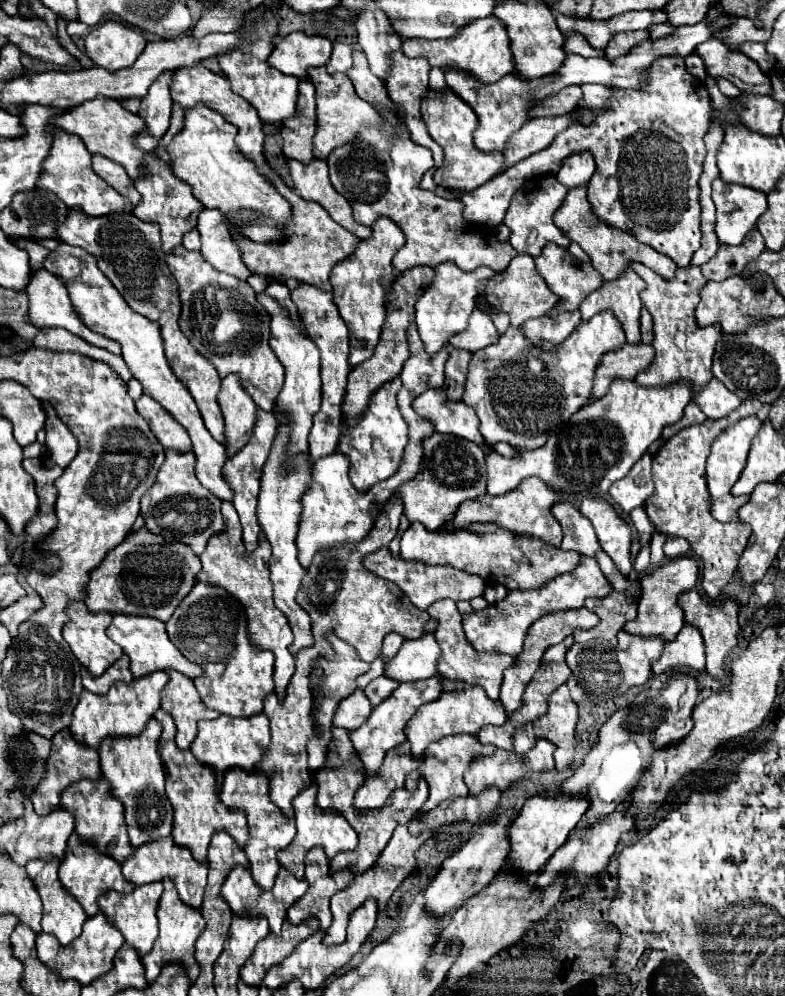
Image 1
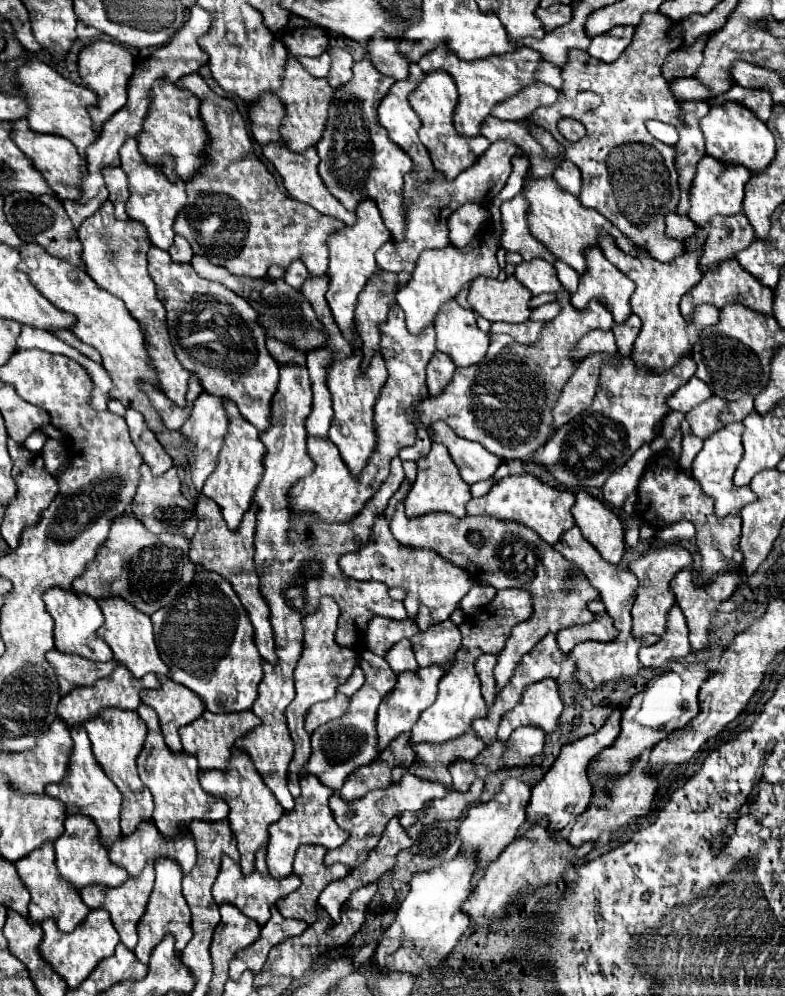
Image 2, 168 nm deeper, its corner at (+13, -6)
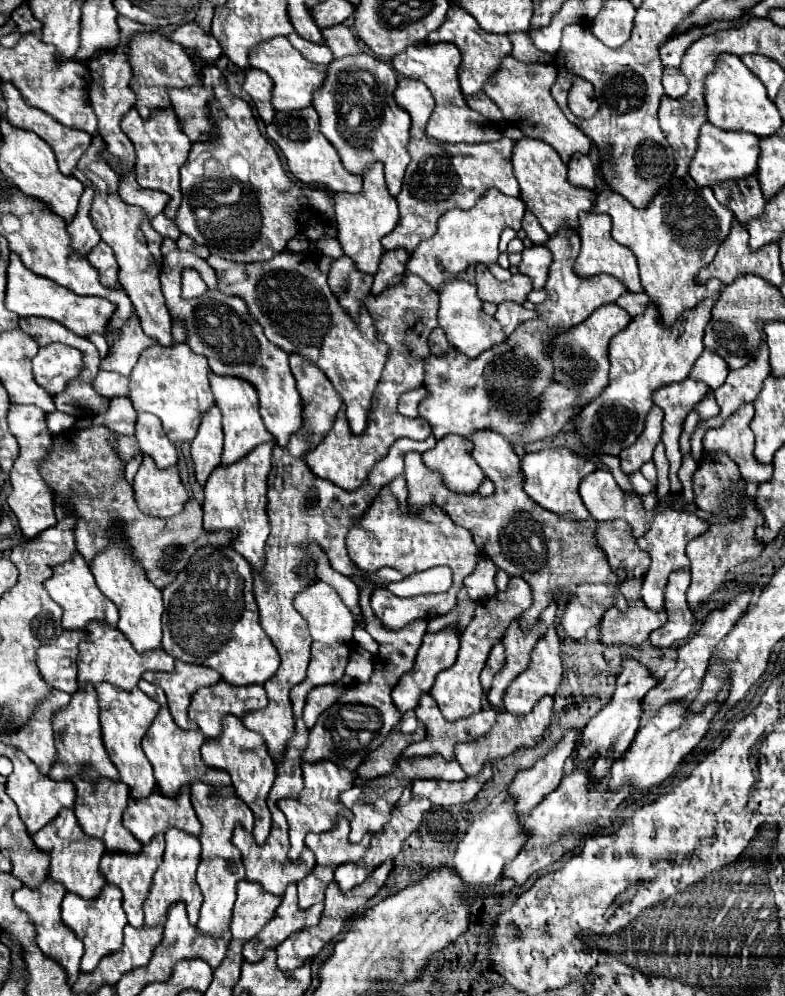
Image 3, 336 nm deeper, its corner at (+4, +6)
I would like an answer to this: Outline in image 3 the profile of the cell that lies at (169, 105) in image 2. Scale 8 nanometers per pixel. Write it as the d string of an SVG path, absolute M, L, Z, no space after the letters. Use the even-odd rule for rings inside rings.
M137 34L129 44L129 62L135 74L131 88L137 96L137 102L145 102L149 110L169 110L169 88L185 88L199 82L195 66L185 50L159 34Z

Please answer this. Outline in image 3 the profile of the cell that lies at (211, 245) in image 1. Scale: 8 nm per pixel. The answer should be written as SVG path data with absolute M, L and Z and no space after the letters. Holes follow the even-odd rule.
M283 250L267 262L251 262L245 266L219 256L209 256L207 262L219 276L221 292L241 296L247 302L251 316L257 318L265 336L273 344L289 354L297 352L309 358L327 374L347 408L351 432L365 432L371 398L389 352L387 344L377 340L375 324L369 312L363 308L359 322L353 322L329 290L327 272L331 258L321 256L315 250L299 254Z

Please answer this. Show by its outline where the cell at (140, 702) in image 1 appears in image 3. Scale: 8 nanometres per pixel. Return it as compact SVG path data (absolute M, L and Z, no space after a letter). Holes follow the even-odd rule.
M91 622L87 626L87 634L91 640L79 644L79 658L77 658L79 690L83 690L87 684L97 686L101 682L109 682L109 684L119 686L119 688L129 692L137 686L143 672L147 672L147 670L171 672L171 668L173 668L175 660L165 650L153 650L147 654L137 654L135 648L131 646L131 642L117 628L113 628L105 622Z

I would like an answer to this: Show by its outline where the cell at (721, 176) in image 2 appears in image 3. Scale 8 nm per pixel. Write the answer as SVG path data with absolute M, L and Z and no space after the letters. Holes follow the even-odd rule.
M707 122L701 126L699 146L695 158L689 164L689 174L699 184L699 188L715 188L715 184L723 184L729 180L737 182L747 176L755 176L757 160L759 160L759 138L755 138L755 134L719 130Z

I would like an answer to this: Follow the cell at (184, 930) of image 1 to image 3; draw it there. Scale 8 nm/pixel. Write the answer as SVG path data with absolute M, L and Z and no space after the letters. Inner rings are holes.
M169 828L165 832L165 842L167 842L167 846L165 846L165 854L163 854L163 864L157 868L157 872L153 876L153 884L151 884L147 902L143 906L143 910L145 910L145 926L165 924L169 908L173 904L177 904L177 902L183 902L187 906L189 922L195 926L197 920L199 920L199 908L201 908L201 902L203 902L201 890L199 890L197 882L195 882L195 870L197 870L199 856L201 856L199 838L195 838L191 834L185 834L185 832L179 832L177 828Z

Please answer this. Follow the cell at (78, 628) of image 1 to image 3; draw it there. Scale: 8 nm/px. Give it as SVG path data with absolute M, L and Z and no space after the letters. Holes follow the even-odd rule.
M75 554L73 560L63 562L59 566L53 566L53 576L49 580L45 580L45 590L63 608L63 628L65 630L75 630L75 628L85 630L91 620L99 620L99 622L107 622L111 626L117 626L117 620L119 620L117 608L97 588L95 578L89 570L89 564L83 560L83 556Z

